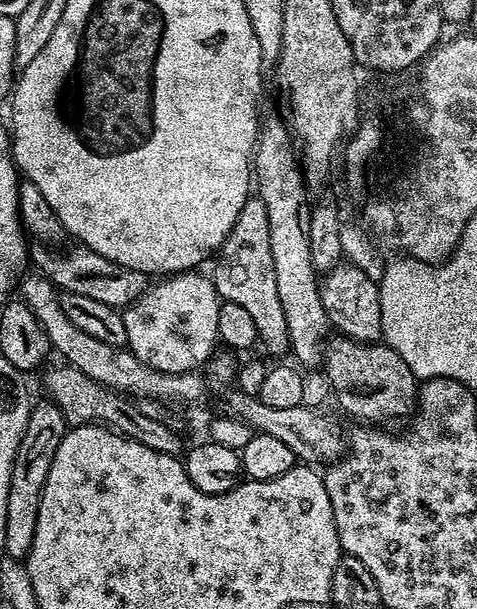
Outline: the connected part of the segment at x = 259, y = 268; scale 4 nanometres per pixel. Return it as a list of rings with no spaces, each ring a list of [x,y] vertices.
[[[250,196],[249,200],[243,203],[243,211],[239,211],[239,219],[231,227],[227,239],[222,243],[221,248],[215,254],[217,266],[211,272],[213,286],[217,288],[217,295],[222,301],[234,301],[239,307],[245,308],[255,323],[257,340],[273,359],[281,359],[284,353],[290,352],[289,332],[287,331],[287,315],[283,315],[283,303],[279,303],[279,286],[275,283],[275,267],[271,259],[271,243],[269,242],[269,224],[267,223],[267,207],[261,202],[260,196]]]

